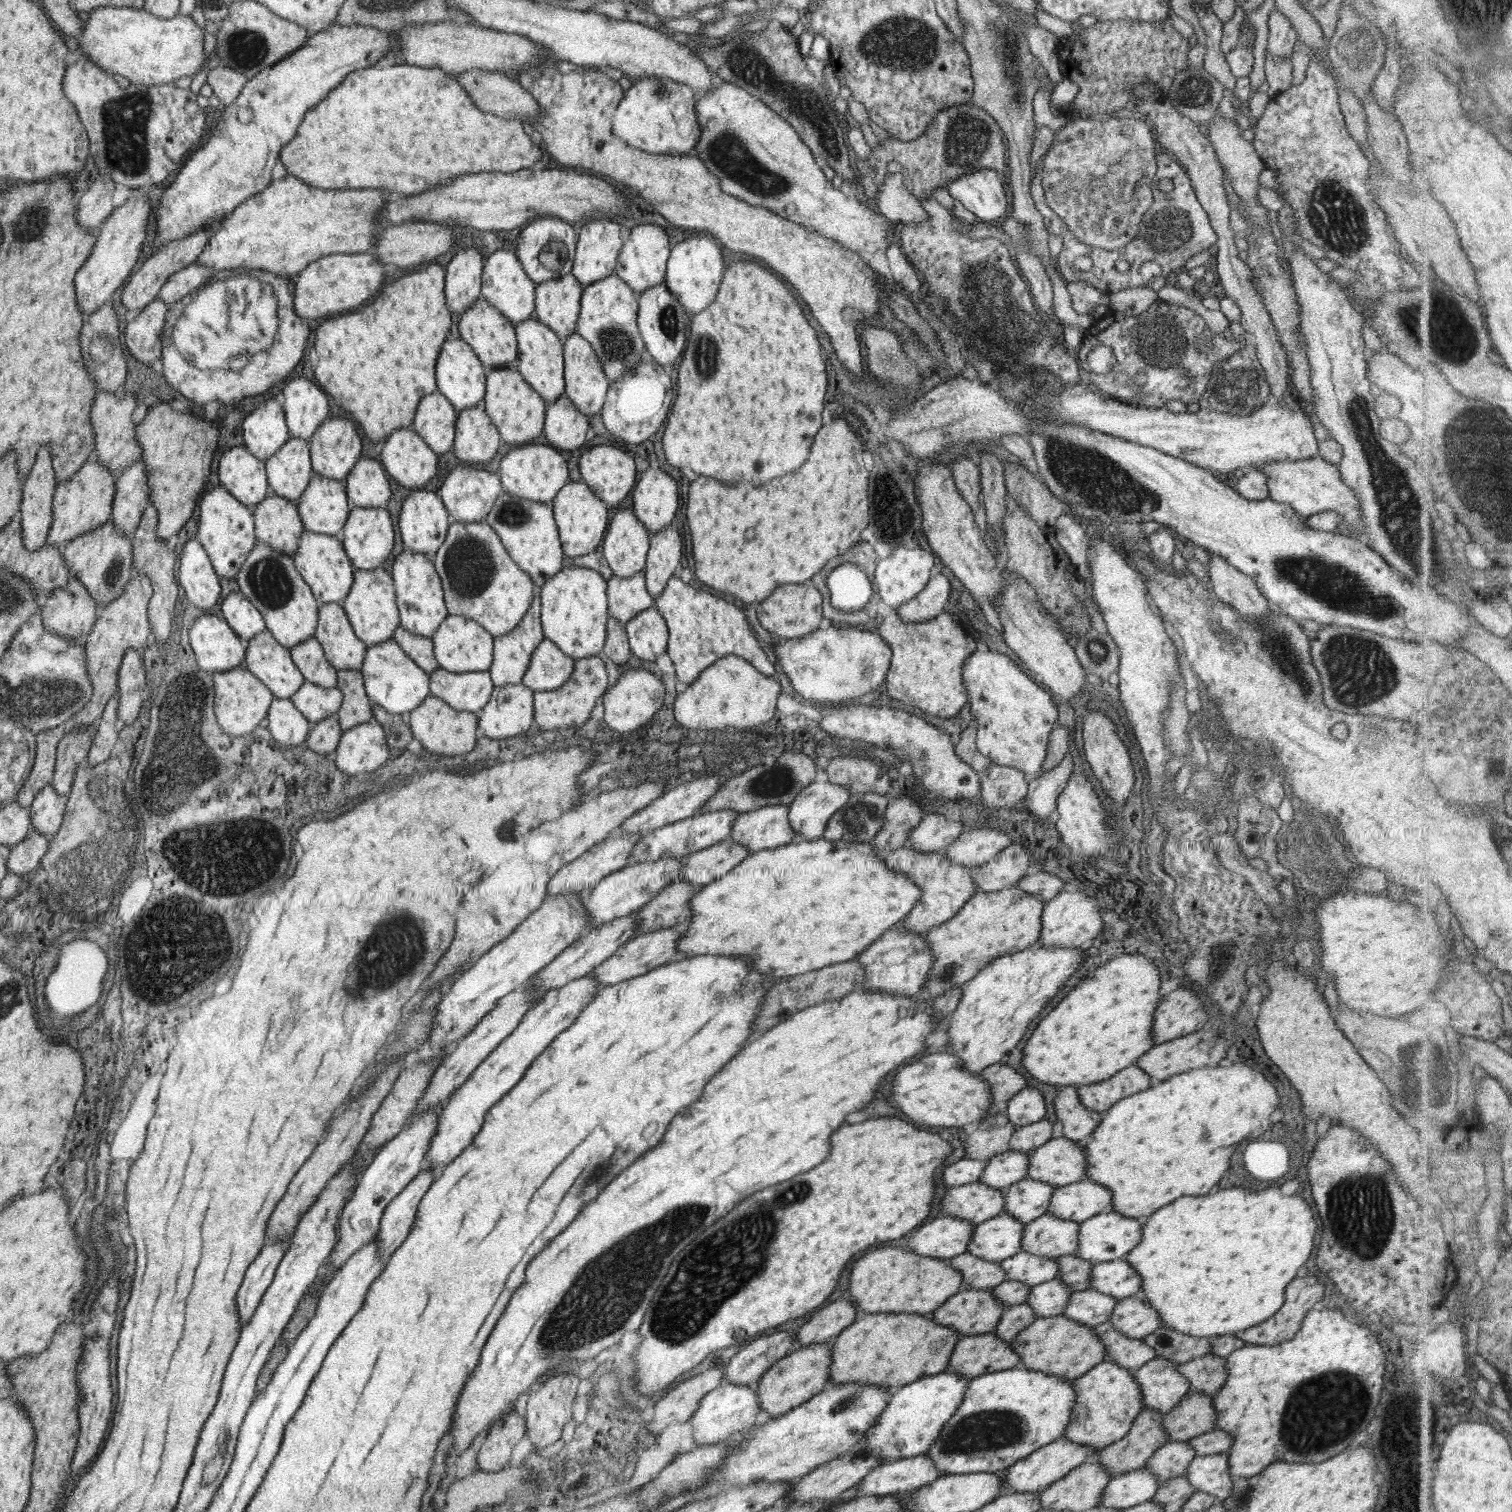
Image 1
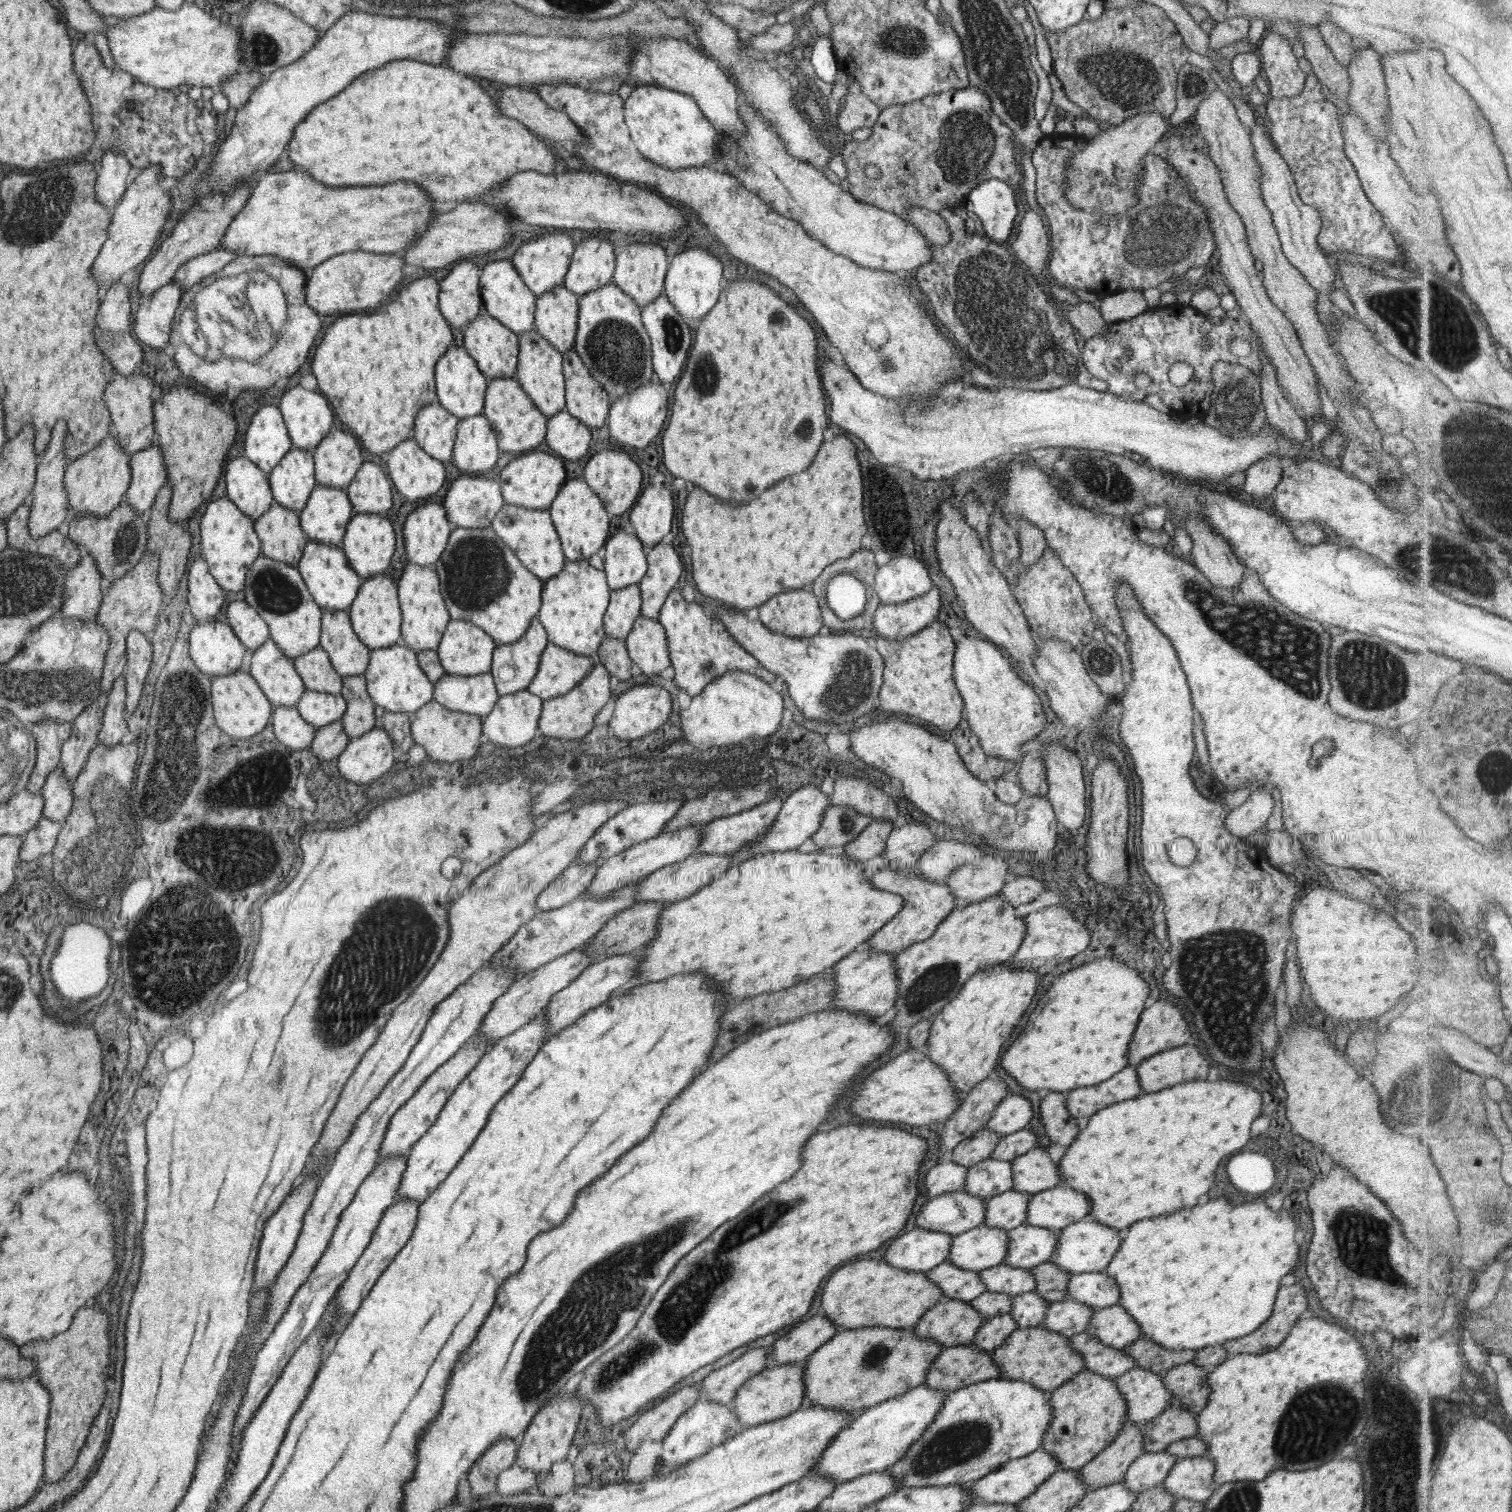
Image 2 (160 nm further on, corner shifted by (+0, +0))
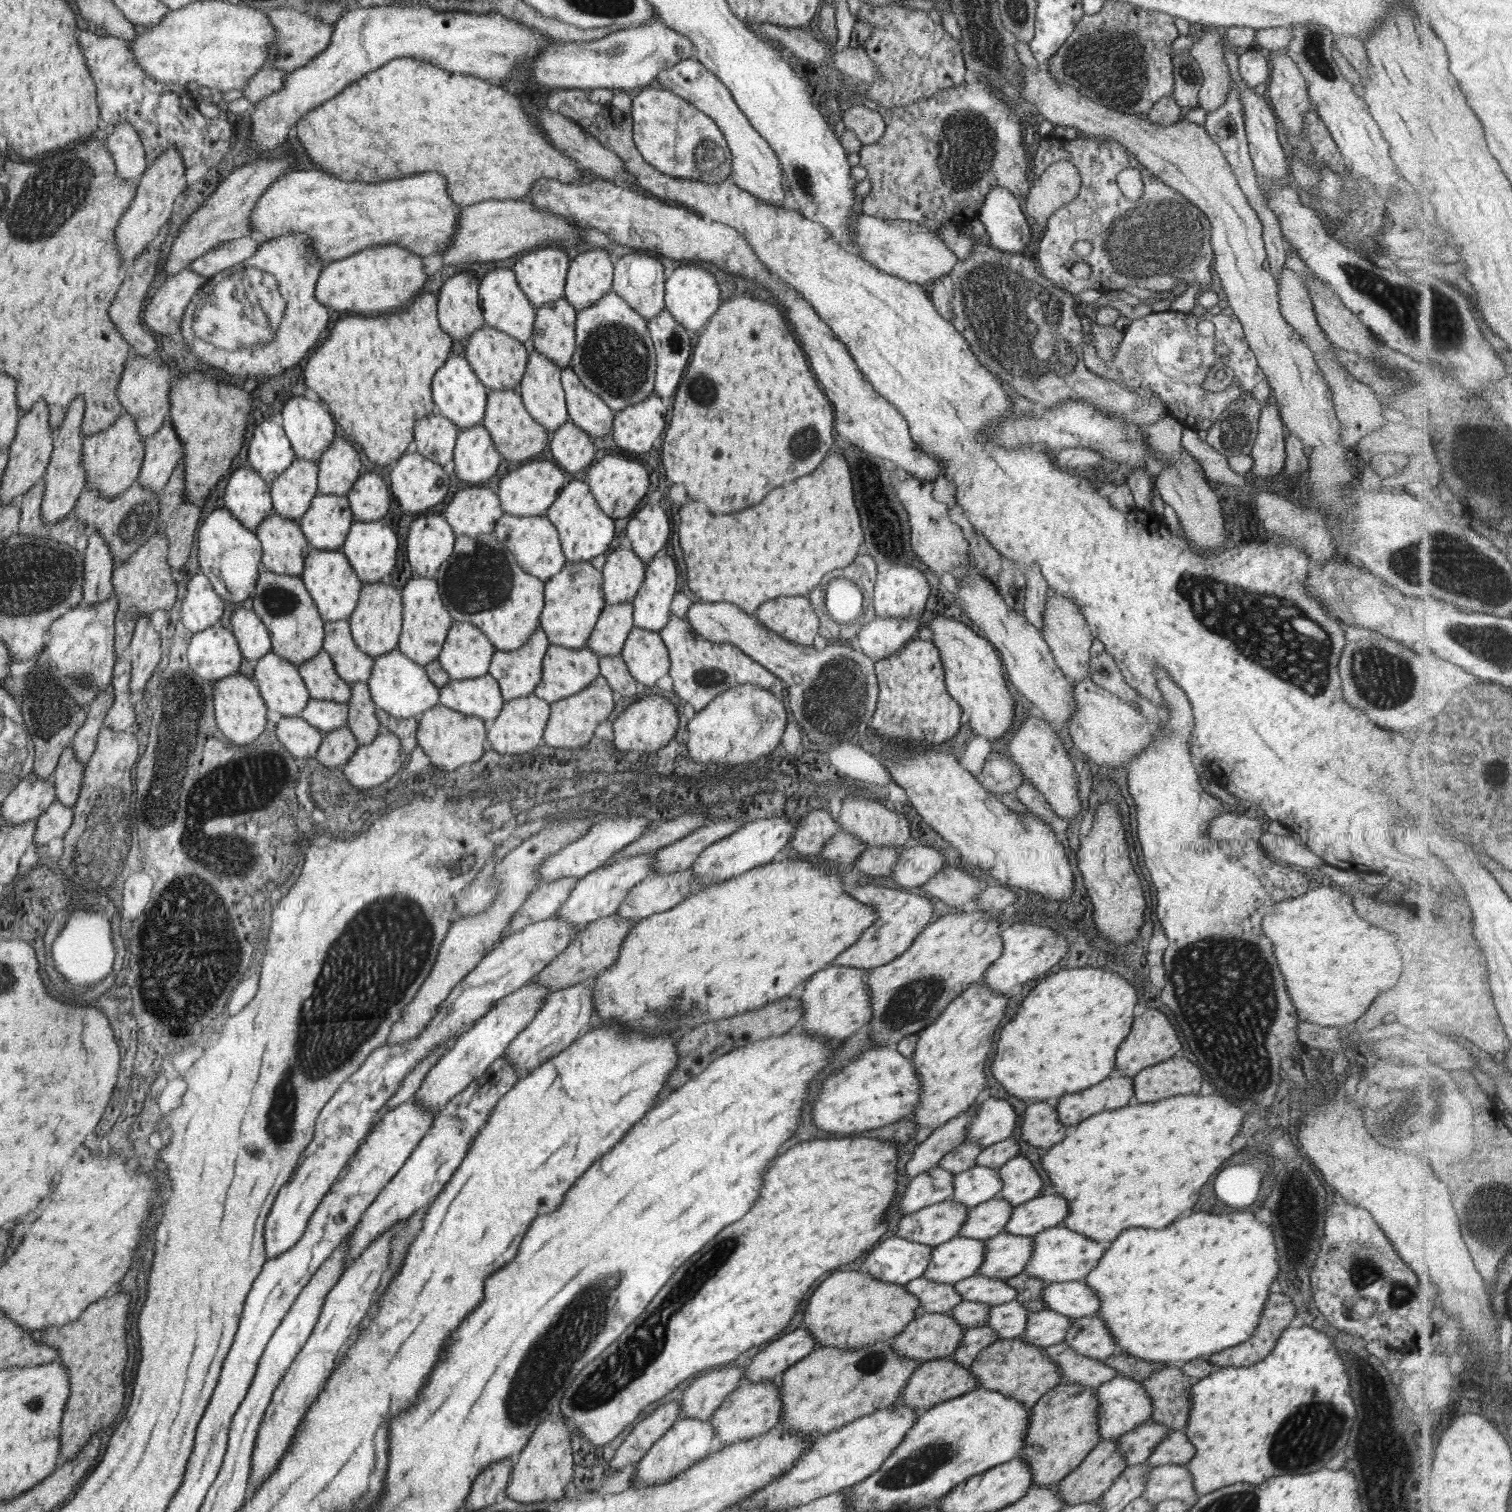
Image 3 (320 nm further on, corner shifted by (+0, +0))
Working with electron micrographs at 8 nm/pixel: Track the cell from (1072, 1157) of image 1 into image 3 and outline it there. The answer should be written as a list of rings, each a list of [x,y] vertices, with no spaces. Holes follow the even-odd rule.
[[[1016,1155],[996,1169],[1001,1181],[997,1196],[1013,1207],[1035,1198],[1042,1185],[1033,1166],[1033,1158]]]

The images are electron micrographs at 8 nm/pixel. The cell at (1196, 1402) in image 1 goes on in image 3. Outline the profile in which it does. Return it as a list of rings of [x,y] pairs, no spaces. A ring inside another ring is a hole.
[[[1147,1421],[1117,1438],[1117,1448],[1127,1467],[1143,1463],[1153,1452],[1152,1448],[1169,1432],[1171,1429]]]

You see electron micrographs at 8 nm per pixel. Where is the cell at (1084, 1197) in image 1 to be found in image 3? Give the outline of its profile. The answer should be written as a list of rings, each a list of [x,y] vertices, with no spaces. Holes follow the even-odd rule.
[[[1047,1191],[1022,1205],[1014,1206],[1001,1231],[1013,1236],[1033,1238],[1042,1230],[1059,1225],[1067,1215],[1068,1208],[1064,1198]]]

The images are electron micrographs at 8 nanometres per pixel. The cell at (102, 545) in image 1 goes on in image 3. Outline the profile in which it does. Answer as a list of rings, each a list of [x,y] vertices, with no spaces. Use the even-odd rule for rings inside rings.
[[[135,480],[124,493],[113,498],[111,502],[105,502],[105,499],[97,494],[97,490],[87,490],[87,487],[84,487],[84,491],[73,508],[73,514],[89,530],[97,531],[106,540],[112,554],[113,566],[119,567],[124,565],[125,560],[131,557],[157,531],[157,518],[160,514],[157,502],[161,494],[161,491],[153,494],[151,490],[142,487]]]

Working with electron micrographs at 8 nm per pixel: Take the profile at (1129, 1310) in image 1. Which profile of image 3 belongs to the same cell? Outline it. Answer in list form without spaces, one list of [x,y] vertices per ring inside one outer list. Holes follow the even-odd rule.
[[[1098,1313],[1070,1319],[1062,1342],[1081,1356],[1093,1360],[1103,1360],[1117,1352],[1114,1338]]]

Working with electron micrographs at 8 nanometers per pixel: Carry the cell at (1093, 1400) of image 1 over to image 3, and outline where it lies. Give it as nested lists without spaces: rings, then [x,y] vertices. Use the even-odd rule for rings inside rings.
[[[1066,1381],[1045,1392],[1034,1403],[1030,1409],[1024,1445],[1017,1457],[1029,1467],[1031,1485],[1054,1486],[1083,1462],[1085,1456],[1101,1440],[1097,1431],[1097,1408],[1099,1403],[1095,1399],[1095,1389]]]

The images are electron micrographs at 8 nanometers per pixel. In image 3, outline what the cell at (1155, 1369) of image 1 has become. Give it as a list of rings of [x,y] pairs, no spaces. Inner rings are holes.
[[[1117,1375],[1095,1388],[1097,1408],[1097,1431],[1101,1440],[1111,1440],[1121,1437],[1124,1433],[1133,1431],[1141,1423],[1149,1421],[1153,1403],[1149,1395],[1143,1391],[1140,1381],[1131,1380],[1126,1376]]]

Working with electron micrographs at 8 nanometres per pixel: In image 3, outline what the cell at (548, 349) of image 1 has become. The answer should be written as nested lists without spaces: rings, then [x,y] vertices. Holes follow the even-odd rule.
[[[530,348],[528,364],[525,365],[524,376],[521,377],[517,391],[527,414],[550,433],[560,429],[567,420],[567,414],[565,414],[566,402],[563,402],[564,390],[561,390],[561,385],[559,384],[559,366],[553,363],[551,359],[545,358],[540,351]]]

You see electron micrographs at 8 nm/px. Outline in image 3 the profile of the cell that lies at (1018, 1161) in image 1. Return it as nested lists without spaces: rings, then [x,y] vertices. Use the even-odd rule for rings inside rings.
[[[974,1165],[953,1175],[951,1199],[970,1209],[997,1196],[1000,1184],[995,1168]]]

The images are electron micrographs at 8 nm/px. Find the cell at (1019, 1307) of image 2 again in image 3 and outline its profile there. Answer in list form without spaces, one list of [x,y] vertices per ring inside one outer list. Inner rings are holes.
[[[1013,1299],[1005,1304],[991,1305],[985,1325],[994,1330],[999,1339],[1015,1338],[1024,1329],[1028,1314],[1029,1312]]]

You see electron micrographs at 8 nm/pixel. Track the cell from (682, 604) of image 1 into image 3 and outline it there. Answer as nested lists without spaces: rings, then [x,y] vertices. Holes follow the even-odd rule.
[[[671,612],[665,626],[658,633],[666,646],[670,660],[668,674],[672,680],[672,690],[677,698],[689,704],[694,712],[705,708],[714,696],[738,684],[754,684],[778,697],[785,687],[774,674],[743,654],[736,646],[725,642],[715,644],[701,638],[698,634],[694,634],[684,618],[679,619]]]

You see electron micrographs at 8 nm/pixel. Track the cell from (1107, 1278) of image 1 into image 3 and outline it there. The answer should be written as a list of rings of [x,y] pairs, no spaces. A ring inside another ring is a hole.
[[[1083,1279],[1045,1285],[1040,1292],[1045,1308],[1069,1319],[1096,1314],[1099,1299]]]

